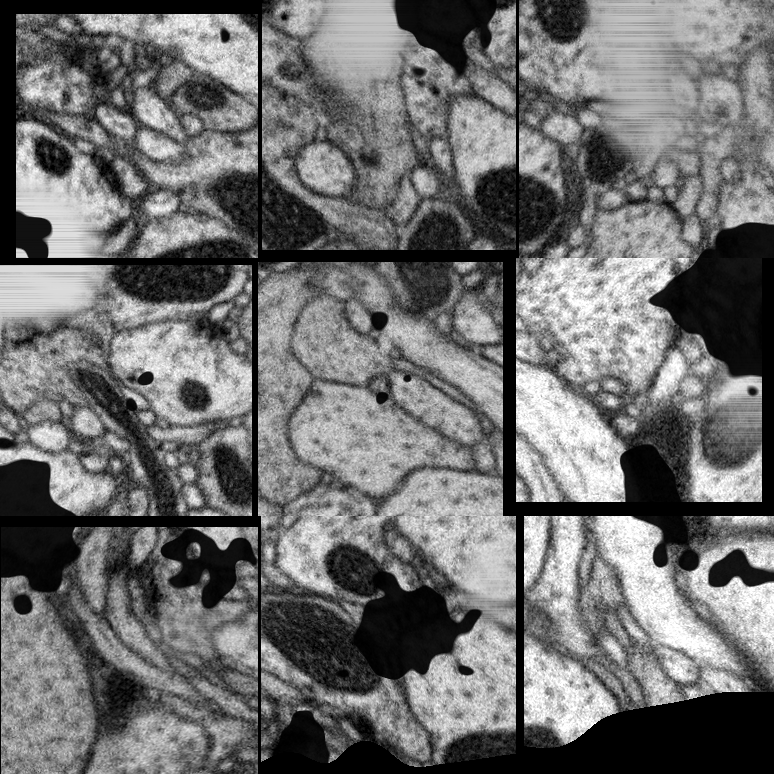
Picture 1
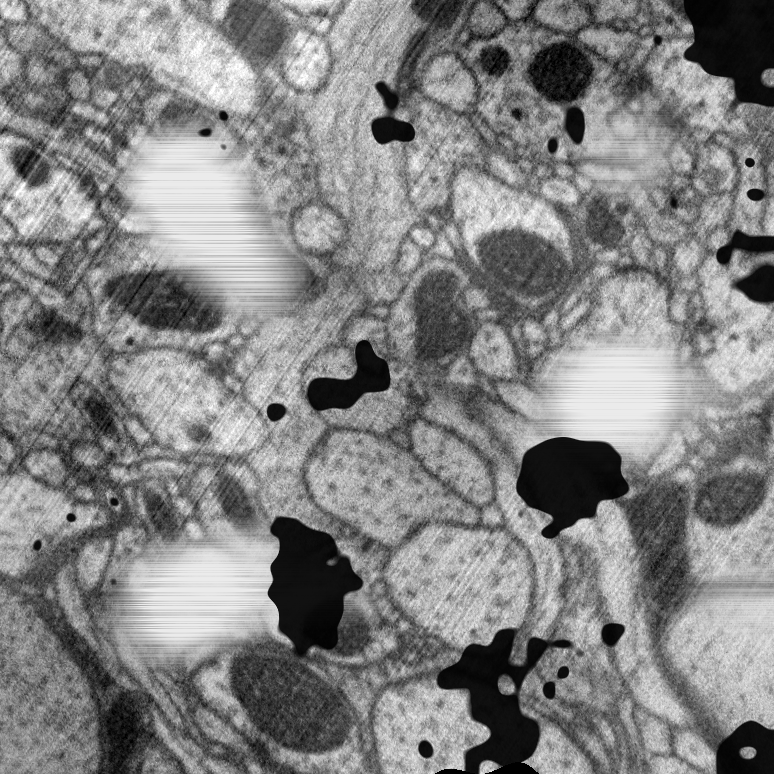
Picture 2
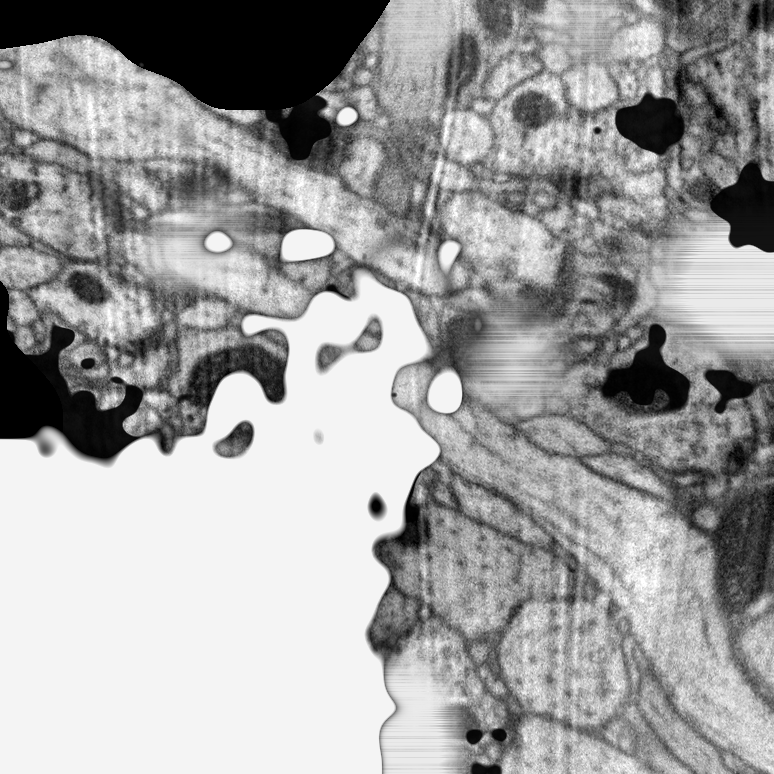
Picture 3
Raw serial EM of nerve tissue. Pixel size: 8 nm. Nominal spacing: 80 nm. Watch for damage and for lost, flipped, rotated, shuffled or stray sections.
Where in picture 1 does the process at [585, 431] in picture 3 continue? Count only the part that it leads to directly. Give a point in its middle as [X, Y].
[472, 322]

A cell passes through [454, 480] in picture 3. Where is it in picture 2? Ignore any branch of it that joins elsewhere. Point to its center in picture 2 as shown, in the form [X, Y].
[450, 458]

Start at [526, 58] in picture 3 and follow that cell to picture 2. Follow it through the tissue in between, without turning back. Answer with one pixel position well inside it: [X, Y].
[485, 19]

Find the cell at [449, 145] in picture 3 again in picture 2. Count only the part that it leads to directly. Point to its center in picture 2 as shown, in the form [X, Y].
[447, 81]

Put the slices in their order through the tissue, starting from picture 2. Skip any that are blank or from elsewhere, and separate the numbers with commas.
2, 1, 3

